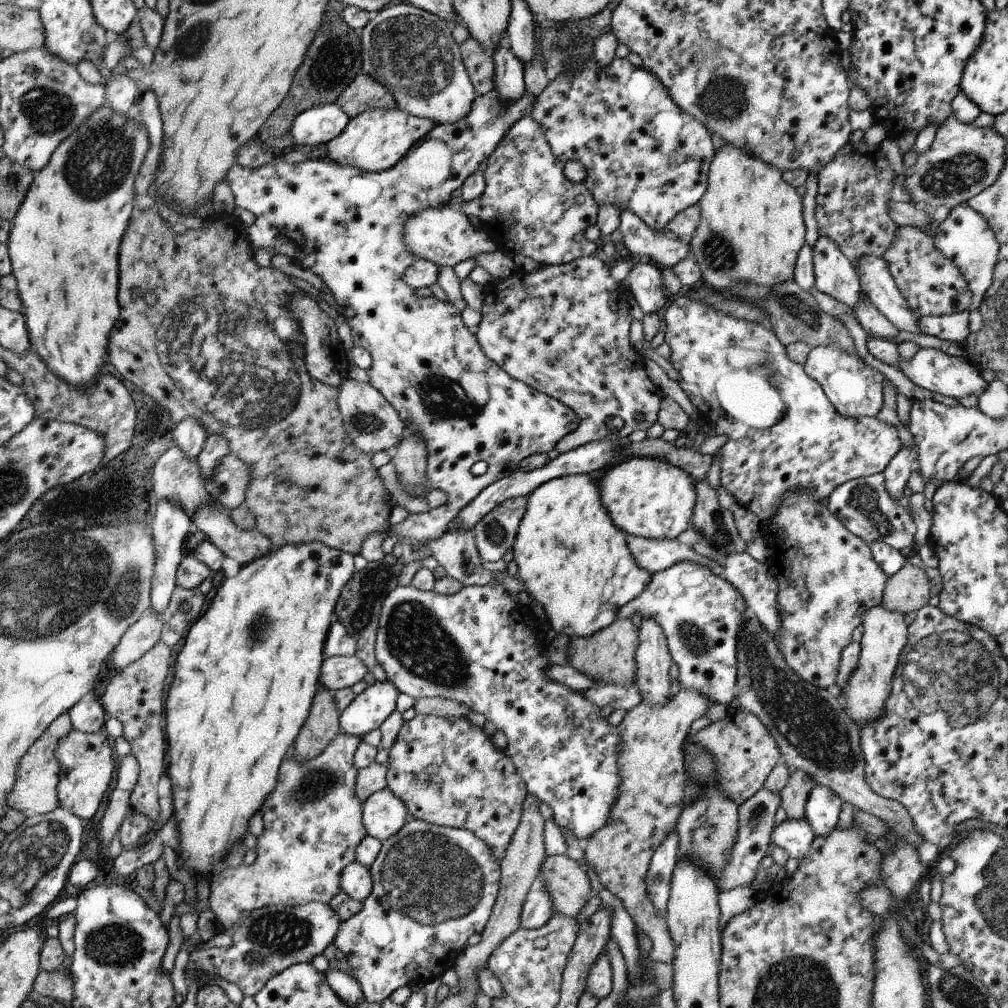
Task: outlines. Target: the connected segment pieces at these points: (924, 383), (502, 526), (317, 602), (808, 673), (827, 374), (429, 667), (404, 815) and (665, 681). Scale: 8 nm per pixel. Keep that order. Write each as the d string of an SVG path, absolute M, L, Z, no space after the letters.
M920 349L916 355L910 361L904 361L901 357L901 364L898 366L914 384L930 390L930 392L939 392L944 396L950 396L950 398L964 398L965 396L979 396L988 388L988 383L982 379L980 371L972 363L969 362L966 356L955 357L948 355L946 352L940 349Z
M529 495L514 497L495 506L486 516L476 523L473 529L475 543L478 545L479 555L488 562L500 560L515 544L514 538L518 538L519 526L523 516L527 512Z
M316 541L315 543L303 544L303 545L286 545L282 548L276 549L269 554L248 563L247 565L241 566L240 571L236 576L228 577L224 576L223 581L221 582L220 588L217 588L216 596L210 597L209 601L204 609L203 613L200 615L200 618L193 622L190 626L190 631L186 636L186 640L184 640L184 645L182 646L182 651L178 654L176 658L176 666L175 671L173 672L172 684L169 685L167 698L167 735L168 735L168 772L167 776L170 778L171 782L171 796L172 796L172 806L173 806L173 816L175 823L177 824L177 829L179 832L179 864L180 868L183 866L185 869L190 870L194 881L196 879L202 879L203 877L210 876L210 882L212 880L212 876L216 874L216 872L222 870L224 868L224 858L230 852L230 849L240 841L240 838L246 834L246 830L248 830L248 822L250 822L250 818L256 814L258 811L262 811L263 804L266 800L271 796L272 792L275 791L276 785L279 780L279 770L283 764L283 760L288 758L289 753L292 751L292 746L294 741L298 738L299 732L302 730L304 723L307 722L307 716L311 712L311 704L314 702L315 696L318 694L320 690L319 686L319 676L321 674L320 666L323 666L322 660L326 654L322 654L322 650L326 648L327 636L330 632L330 616L332 616L332 612L334 612L334 606L336 606L336 601L342 592L342 587L352 578L354 574L354 555L348 553L346 551L335 549L329 547L328 545L319 543Z
M788 493L779 511L764 524L764 528L772 527L778 531L766 530L764 535L773 552L769 564L779 586L781 627L775 640L797 674L819 689L827 689L837 684L841 652L852 642L854 629L867 610L882 604L888 576L875 560L868 542L851 533L827 505L817 501L811 493Z
M818 345L811 347L811 352L803 367L808 372L808 376L812 376L821 384L836 410L845 417L872 418L880 412L882 402L884 402L882 384L874 380L873 368L866 364L858 354L846 352L838 345Z
M492 582L488 585L463 585L463 587L453 595L441 595L432 591L421 591L412 585L397 586L385 598L381 608L377 637L375 640L375 657L377 664L380 664L386 672L387 679L394 683L399 692L404 692L412 698L440 697L457 700L465 704L470 710L484 714L487 720L496 725L497 730L502 730L507 738L508 756L514 761L519 769L520 776L528 785L528 792L534 793L541 803L548 803L552 809L554 822L562 830L572 830L581 842L594 835L596 831L606 826L610 819L612 806L618 800L620 786L622 786L622 776L620 774L620 764L618 764L618 754L622 746L622 734L617 727L608 724L607 719L599 716L600 707L587 701L578 691L569 689L566 685L554 682L546 671L546 660L540 656L534 634L528 632L526 626L525 611L520 608L520 604L515 602L515 596L506 592L501 584Z
M388 788L376 791L362 803L368 834L382 842L402 830L410 818L405 802Z
M644 619L639 629L639 648L635 686L645 703L664 706L670 696L670 666L672 659L666 648L662 626L654 619Z

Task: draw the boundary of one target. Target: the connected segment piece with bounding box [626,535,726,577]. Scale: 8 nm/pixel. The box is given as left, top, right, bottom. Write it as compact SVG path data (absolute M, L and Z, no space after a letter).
M628 535L628 548L640 568L646 569L652 575L658 571L666 571L674 563L691 560L700 565L706 565L712 573L726 577L726 570L718 562L702 556L691 546L678 542L676 539L647 539Z

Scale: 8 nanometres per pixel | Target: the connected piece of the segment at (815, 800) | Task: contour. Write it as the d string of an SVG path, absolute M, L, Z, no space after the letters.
M816 785L805 804L804 818L818 836L828 836L838 826L843 800L831 788Z

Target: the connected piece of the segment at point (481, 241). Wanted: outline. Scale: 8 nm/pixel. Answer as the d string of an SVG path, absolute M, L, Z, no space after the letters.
M450 205L427 208L419 212L408 219L407 227L403 232L408 250L414 253L417 259L432 261L439 267L454 267L464 260L496 250L495 242L485 230L476 229L470 223L467 213Z

